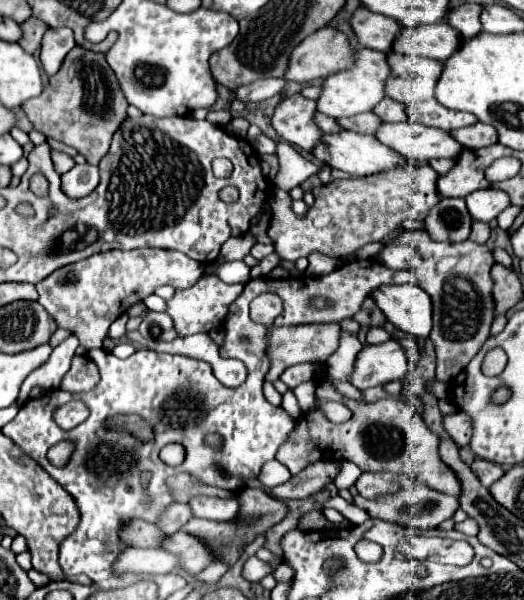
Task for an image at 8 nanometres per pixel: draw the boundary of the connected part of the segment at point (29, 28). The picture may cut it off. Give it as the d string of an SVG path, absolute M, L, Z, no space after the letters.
M31 17L29 21L25 21L25 23L21 25L21 29L23 29L23 35L21 35L21 39L19 39L17 43L19 43L27 53L35 53L35 51L41 47L43 33L45 33L49 27L47 27L43 21Z

